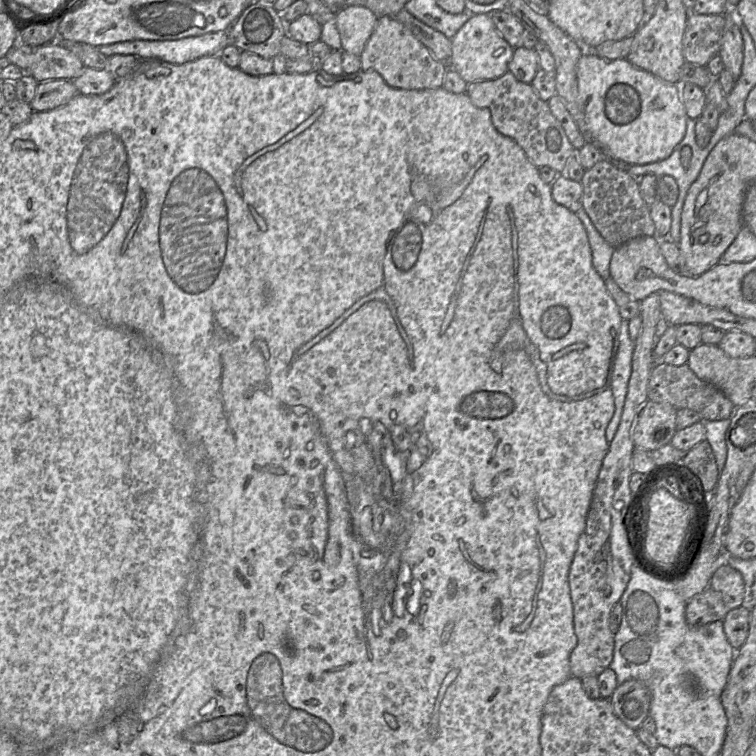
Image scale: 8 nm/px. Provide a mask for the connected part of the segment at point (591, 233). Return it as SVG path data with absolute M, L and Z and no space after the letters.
M583 207L574 213L585 227L591 248L593 267L603 279L610 277L609 265L614 247L601 236Z

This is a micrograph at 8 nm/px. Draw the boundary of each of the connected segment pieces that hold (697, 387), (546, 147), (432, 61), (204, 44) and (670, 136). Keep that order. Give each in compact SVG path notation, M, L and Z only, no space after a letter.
M656 361L651 371L647 392L648 400L667 403L676 410L691 409L701 416L701 421L730 418L736 408L721 390L698 378L686 363L674 366L663 361Z
M507 71L495 79L467 84L465 93L474 106L490 111L495 129L513 139L536 167L548 166L558 174L564 174L567 159L578 150L572 146L561 123L552 114L548 101L540 99L530 83L518 81Z
M383 16L359 56L362 71L375 71L393 88L408 90L437 89L442 86L448 64L437 60L432 53L395 17Z
M218 31L178 40L134 40L95 46L107 57L134 55L140 60L158 59L170 64L184 64L205 56L214 56L228 46L227 31Z
M585 50L577 63L577 85L588 125L586 142L597 144L603 151L603 157L615 163L643 165L664 160L685 136L688 116L681 97L681 85L637 68L626 58L605 59Z

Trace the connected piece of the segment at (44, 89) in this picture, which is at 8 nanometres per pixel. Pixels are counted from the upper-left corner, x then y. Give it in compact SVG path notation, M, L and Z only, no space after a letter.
M47 80L38 83L35 96L29 104L36 112L49 111L65 105L78 93L72 80Z

